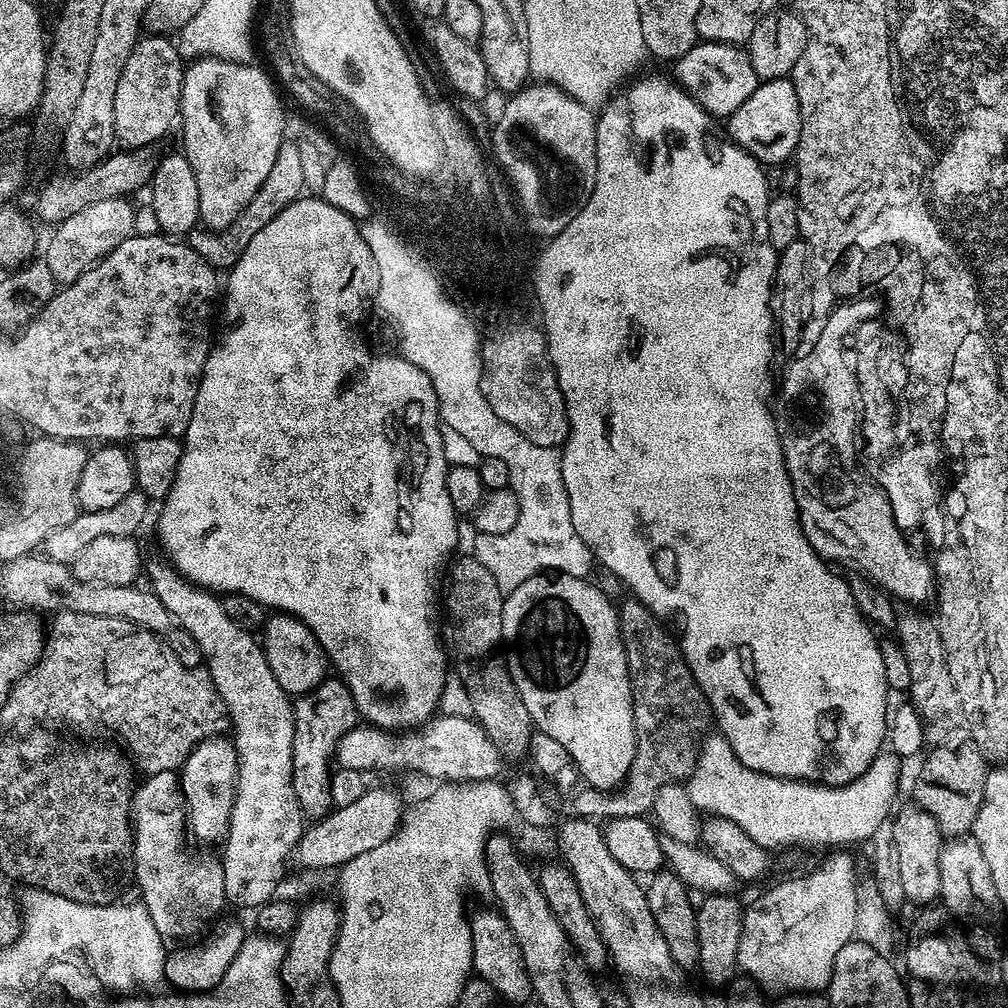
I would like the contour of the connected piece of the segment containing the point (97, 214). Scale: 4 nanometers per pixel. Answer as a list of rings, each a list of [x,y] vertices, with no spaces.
[[[124,198],[115,200],[99,200],[86,210],[78,210],[78,214],[70,214],[61,224],[51,229],[52,237],[48,240],[48,249],[43,249],[43,259],[48,261],[57,285],[72,284],[79,276],[86,274],[106,254],[114,250],[114,246],[122,246],[128,236],[133,235],[136,224],[136,212]]]

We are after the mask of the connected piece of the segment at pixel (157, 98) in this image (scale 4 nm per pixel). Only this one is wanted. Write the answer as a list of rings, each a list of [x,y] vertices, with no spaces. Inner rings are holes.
[[[164,34],[145,35],[130,50],[118,90],[114,90],[114,130],[125,149],[160,144],[163,136],[177,123],[185,61],[177,45]]]

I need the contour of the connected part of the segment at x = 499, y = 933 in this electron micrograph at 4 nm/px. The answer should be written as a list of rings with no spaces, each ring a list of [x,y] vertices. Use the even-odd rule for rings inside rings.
[[[489,908],[471,913],[468,922],[472,935],[472,972],[490,982],[501,1001],[504,999],[508,1004],[524,1004],[528,999],[533,999],[534,993],[518,938],[514,938],[514,930],[510,930],[506,918],[499,911]]]

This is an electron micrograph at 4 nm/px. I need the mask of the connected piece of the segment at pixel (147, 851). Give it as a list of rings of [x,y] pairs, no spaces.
[[[175,771],[159,772],[145,779],[145,784],[132,793],[130,815],[134,829],[137,865],[152,864],[152,904],[164,908],[172,900],[172,916],[151,917],[157,936],[184,942],[196,938],[226,908],[224,898],[224,865],[219,855],[196,852],[191,856],[180,845],[180,831],[185,831],[185,805]]]

